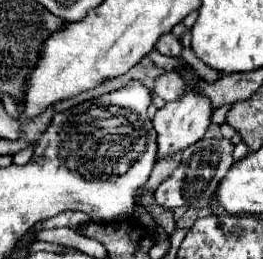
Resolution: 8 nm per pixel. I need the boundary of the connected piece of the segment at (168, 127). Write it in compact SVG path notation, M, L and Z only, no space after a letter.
M184 65L184 67L180 69L180 77L182 77L184 83L186 83L184 95L182 95L180 99L176 99L176 101L166 103L162 109L158 109L156 115L154 115L154 121L152 121L152 123L154 123L154 129L156 129L156 133L158 133L158 157L164 157L164 155L182 151L184 147L196 143L198 139L204 137L206 129L208 129L210 123L212 123L214 105L210 103L210 99L208 99L204 93L196 91L196 85L202 81L202 79L198 77L198 73L196 73L190 65Z

